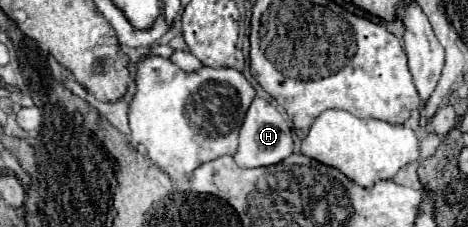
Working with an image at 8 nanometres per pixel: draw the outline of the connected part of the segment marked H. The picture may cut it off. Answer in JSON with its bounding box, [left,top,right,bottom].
[233,97,293,167]

